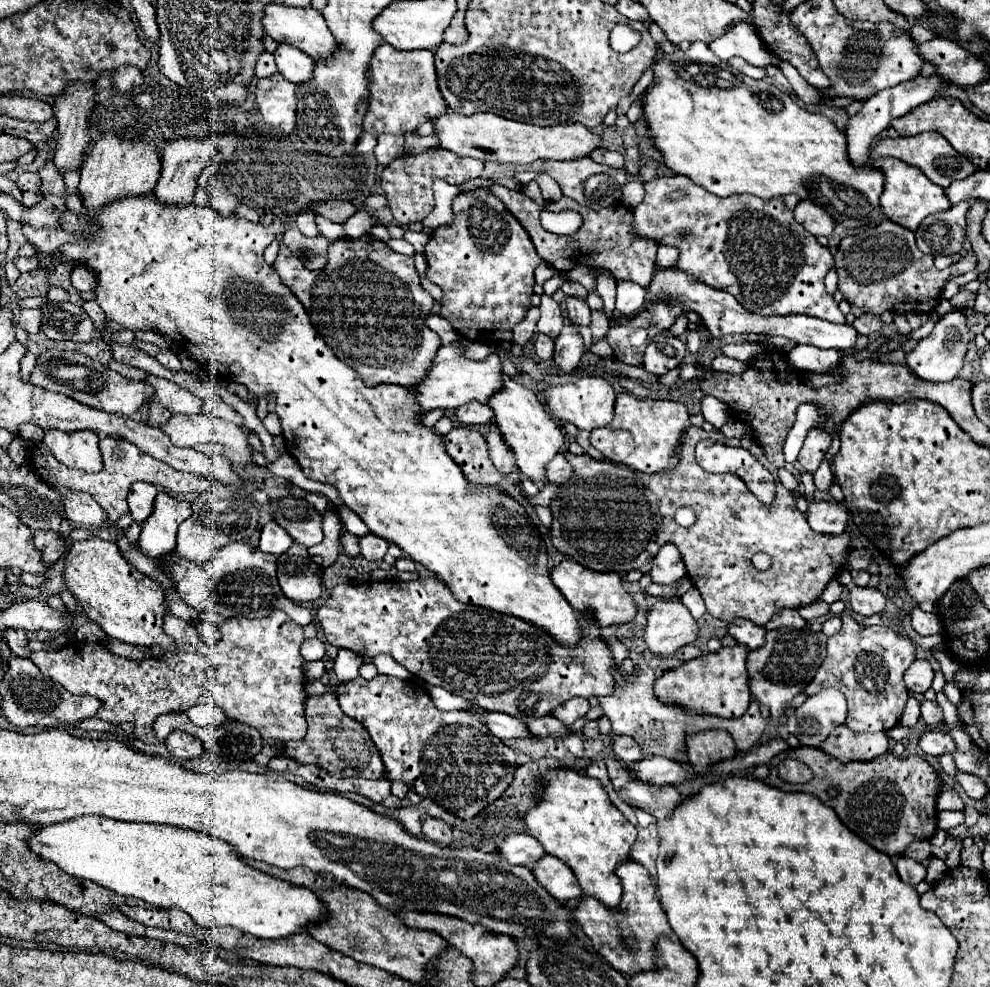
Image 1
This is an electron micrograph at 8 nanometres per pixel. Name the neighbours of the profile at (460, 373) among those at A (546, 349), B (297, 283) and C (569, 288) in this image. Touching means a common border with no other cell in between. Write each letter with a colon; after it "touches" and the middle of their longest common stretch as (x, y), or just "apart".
A: apart
B: touches (428, 368)
C: apart

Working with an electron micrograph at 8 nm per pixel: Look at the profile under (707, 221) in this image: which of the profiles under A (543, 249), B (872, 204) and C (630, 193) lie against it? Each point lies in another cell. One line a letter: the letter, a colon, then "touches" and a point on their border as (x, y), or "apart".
A: touches (640, 237)
B: touches (726, 196)
C: touches (642, 198)

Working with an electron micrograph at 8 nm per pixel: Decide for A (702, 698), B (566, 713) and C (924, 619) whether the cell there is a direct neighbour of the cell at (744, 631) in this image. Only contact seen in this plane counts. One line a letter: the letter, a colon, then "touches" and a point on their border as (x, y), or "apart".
A: touches (743, 646)
B: apart
C: apart

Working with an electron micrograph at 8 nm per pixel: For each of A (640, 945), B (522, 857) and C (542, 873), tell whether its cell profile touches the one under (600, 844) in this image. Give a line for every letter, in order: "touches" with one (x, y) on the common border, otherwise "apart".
A: touches (621, 888)
B: touches (537, 840)
C: touches (569, 868)

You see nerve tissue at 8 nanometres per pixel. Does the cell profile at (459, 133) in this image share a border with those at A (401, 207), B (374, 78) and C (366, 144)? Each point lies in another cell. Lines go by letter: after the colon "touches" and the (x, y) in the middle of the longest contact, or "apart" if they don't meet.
A: touches (461, 156)
B: touches (440, 114)
C: apart

